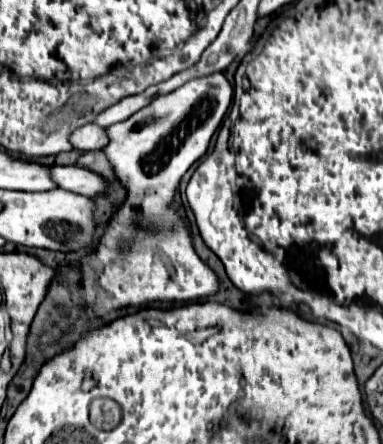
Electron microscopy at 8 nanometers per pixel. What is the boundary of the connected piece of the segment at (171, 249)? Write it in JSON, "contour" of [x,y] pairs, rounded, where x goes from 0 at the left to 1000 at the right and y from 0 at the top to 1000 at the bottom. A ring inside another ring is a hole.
{"contour":[[[559,162],[496,180],[444,212],[402,221],[397,234],[360,248],[334,270],[277,288],[287,320],[266,342],[324,419],[329,450],[272,518],[256,559],[209,586],[214,680],[235,712],[272,716],[287,703],[334,689],[366,694],[402,680],[512,680],[569,662],[569,622],[507,568],[496,527],[444,455],[470,401],[538,347],[548,311],[574,284],[601,230],[601,185],[580,162]],[[355,473],[376,477],[371,491],[413,518],[397,527],[350,518],[339,500]]]}

